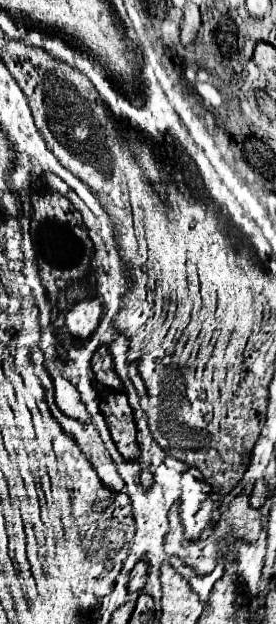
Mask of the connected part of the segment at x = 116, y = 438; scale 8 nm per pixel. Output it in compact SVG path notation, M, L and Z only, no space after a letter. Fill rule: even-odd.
M105 390L101 394L99 408L107 420L111 438L119 450L119 454L127 460L135 460L139 454L139 444L135 440L135 420L133 420L133 410L127 402L127 396L123 392L115 390Z

